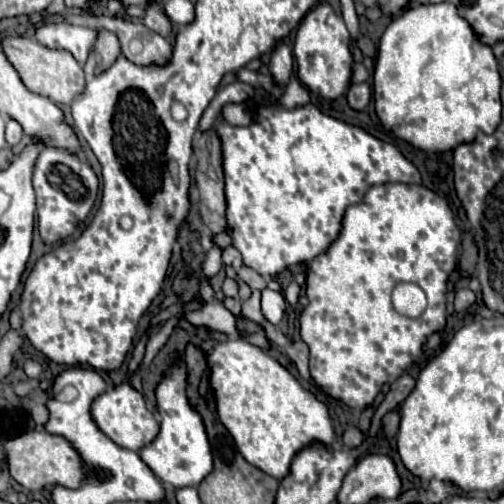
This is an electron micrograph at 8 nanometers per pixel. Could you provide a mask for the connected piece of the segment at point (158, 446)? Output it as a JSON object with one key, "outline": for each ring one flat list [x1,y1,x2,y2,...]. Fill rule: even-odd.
{"outline":[[182,361,174,363,170,373,160,381,156,399,162,415,160,433,150,445,140,449,140,457,160,481,172,483,174,487,198,487,198,483,212,471,212,453,202,417,192,409,186,397,186,365]]}

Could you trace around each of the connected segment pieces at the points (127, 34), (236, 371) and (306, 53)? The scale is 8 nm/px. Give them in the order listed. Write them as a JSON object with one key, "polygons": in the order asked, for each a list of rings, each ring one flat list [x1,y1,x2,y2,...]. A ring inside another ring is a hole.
{"polygons":[[[102,17,100,27,110,29,122,43,122,53,136,65,166,65,172,45,144,25,136,25,122,17]],[[240,337,222,343,202,341,200,349,208,359,208,383,214,393,218,419,248,463,282,481,290,471,290,461,302,447,310,445,310,441,324,445,334,441,334,427,326,405,308,393,300,381,266,351]],[[320,3,316,5,306,17,302,19,292,53,298,63,298,79,316,95,322,99,338,99,340,95,346,93,350,85,350,75,352,75,352,51,350,51,350,33,346,29,346,23,336,11,332,9,330,3],[312,55,312,63,308,57]]]}

